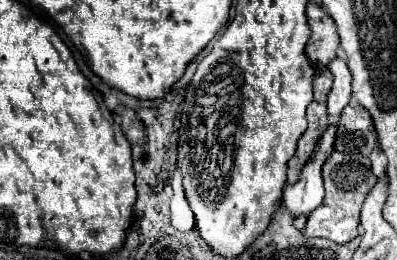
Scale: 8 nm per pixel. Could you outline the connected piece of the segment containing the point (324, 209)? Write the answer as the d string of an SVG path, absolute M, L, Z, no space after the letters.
M332 152L328 160L322 166L322 178L324 178L324 202L308 216L304 236L320 236L328 238L332 242L350 242L358 236L358 224L360 224L360 210L364 204L366 194L374 184L378 182L372 174L370 160L362 154L344 154L344 152Z

